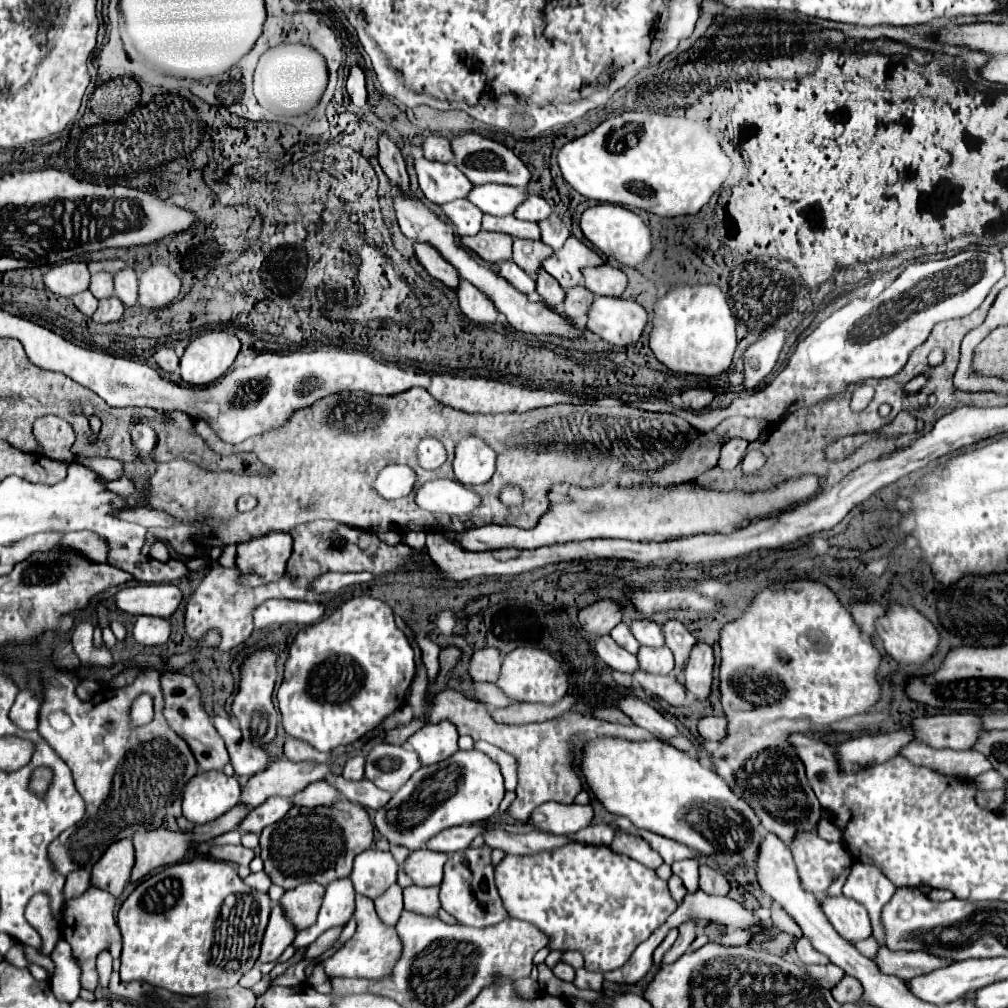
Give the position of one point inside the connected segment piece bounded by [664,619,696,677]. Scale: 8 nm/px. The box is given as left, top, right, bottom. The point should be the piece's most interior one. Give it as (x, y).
(678, 639)

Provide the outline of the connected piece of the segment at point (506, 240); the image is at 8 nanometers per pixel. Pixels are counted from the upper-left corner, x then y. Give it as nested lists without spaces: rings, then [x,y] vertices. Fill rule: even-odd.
[[[480,231],[474,237],[460,237],[460,243],[488,263],[502,263],[512,259],[512,237],[506,237],[504,233]]]

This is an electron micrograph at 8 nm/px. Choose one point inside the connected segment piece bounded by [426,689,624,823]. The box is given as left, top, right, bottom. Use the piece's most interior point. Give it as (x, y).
(543, 751)

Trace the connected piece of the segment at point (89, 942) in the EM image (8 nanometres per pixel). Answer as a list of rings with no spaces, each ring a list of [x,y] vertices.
[[[90,887],[84,895],[82,895],[82,905],[80,905],[80,915],[74,915],[74,919],[70,919],[68,923],[68,933],[66,939],[72,947],[72,955],[78,961],[80,969],[82,969],[82,987],[88,991],[94,991],[98,987],[98,971],[96,971],[96,959],[102,951],[110,949],[112,941],[122,941],[120,929],[116,925],[114,919],[114,907],[116,907],[116,897],[100,887]]]

